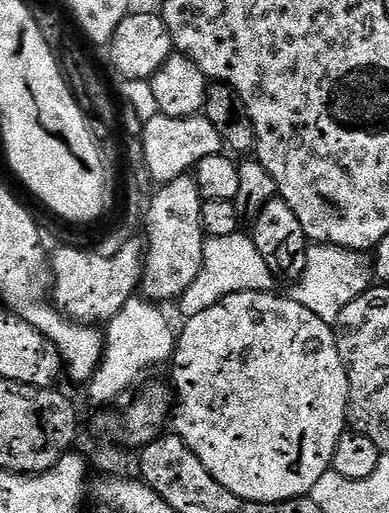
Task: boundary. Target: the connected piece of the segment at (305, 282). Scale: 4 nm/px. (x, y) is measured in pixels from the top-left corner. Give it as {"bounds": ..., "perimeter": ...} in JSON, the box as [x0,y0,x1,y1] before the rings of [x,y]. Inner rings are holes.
{"bounds":[292,245,372,325],"perimeter":[[[314,245],[306,252],[306,268],[298,282],[293,284],[292,297],[304,309],[316,313],[320,321],[333,325],[344,313],[344,305],[352,305],[356,297],[372,286],[372,259],[361,251],[346,251],[342,247]]]}

